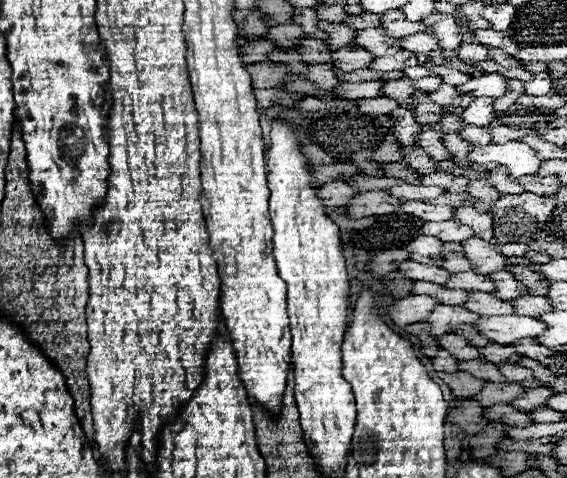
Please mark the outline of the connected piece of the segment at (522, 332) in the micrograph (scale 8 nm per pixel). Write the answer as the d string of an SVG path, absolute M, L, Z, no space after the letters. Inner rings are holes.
M483 316L475 324L475 328L491 338L497 344L515 344L521 338L535 338L541 336L547 330L547 324L543 320L533 318L533 316Z

